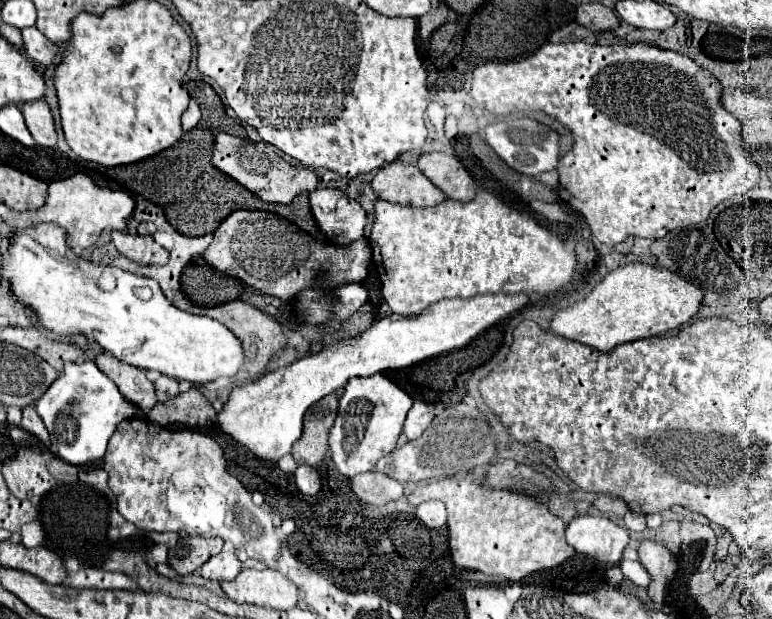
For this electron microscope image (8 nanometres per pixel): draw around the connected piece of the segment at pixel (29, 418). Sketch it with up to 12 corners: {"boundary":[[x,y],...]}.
{"boundary":[[24,407],[22,429],[36,435],[46,447],[48,431],[36,409]]}

